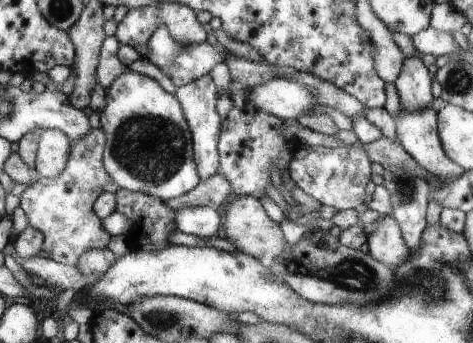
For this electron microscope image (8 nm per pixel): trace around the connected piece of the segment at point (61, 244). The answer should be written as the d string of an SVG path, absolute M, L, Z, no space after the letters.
M100 127L93 128L85 137L72 142L70 159L63 173L54 178L35 178L20 194L19 207L27 216L28 225L45 234L42 250L56 262L75 266L84 251L107 248L111 235L93 212L93 203L110 180L102 158L105 146L105 132Z

